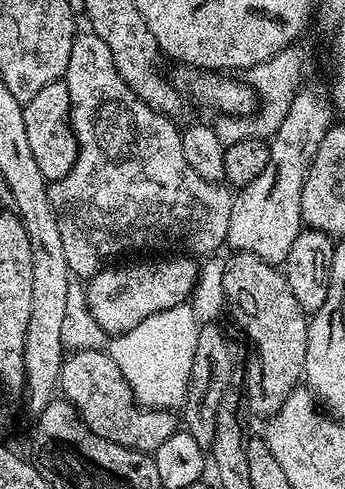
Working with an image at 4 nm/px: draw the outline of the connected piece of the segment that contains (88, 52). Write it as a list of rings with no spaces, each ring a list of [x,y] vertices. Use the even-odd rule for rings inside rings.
[[[94,33],[76,34],[75,44],[71,50],[69,65],[65,82],[69,89],[72,104],[76,108],[79,107],[96,107],[99,110],[101,118],[107,122],[107,132],[103,135],[100,143],[86,144],[85,155],[87,159],[87,167],[77,165],[74,170],[66,177],[58,181],[52,182],[48,186],[47,192],[51,198],[51,207],[55,211],[55,216],[59,218],[59,228],[61,229],[61,245],[65,245],[65,261],[69,265],[72,276],[81,278],[80,280],[90,280],[92,275],[98,275],[104,270],[118,255],[123,255],[126,251],[159,251],[155,253],[163,253],[166,247],[176,247],[176,252],[186,253],[191,257],[210,256],[212,253],[218,252],[220,248],[227,242],[227,230],[229,229],[229,213],[231,212],[232,192],[228,190],[223,183],[210,183],[205,181],[205,177],[201,177],[195,170],[193,165],[189,165],[189,161],[185,161],[185,149],[183,148],[183,137],[180,128],[175,128],[176,120],[154,111],[149,105],[145,105],[145,101],[141,101],[133,93],[133,89],[129,89],[129,85],[125,85],[123,78],[117,73],[117,65],[113,65],[113,53],[109,53],[109,45],[105,45],[105,41],[101,41],[101,37],[97,37]]]

